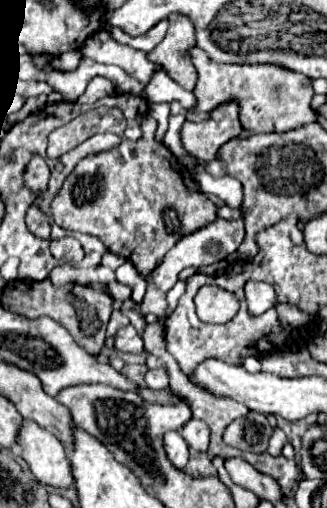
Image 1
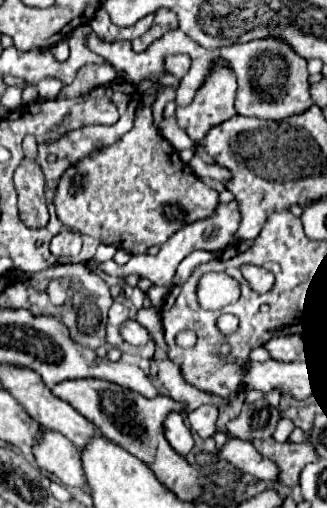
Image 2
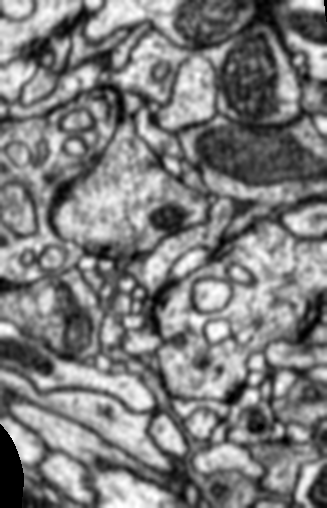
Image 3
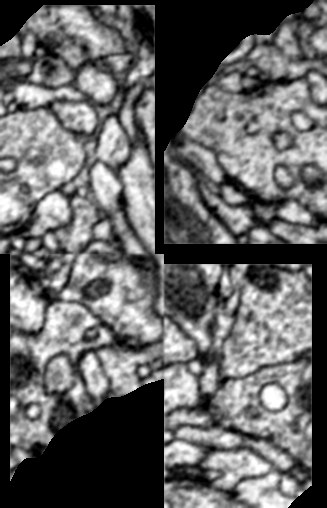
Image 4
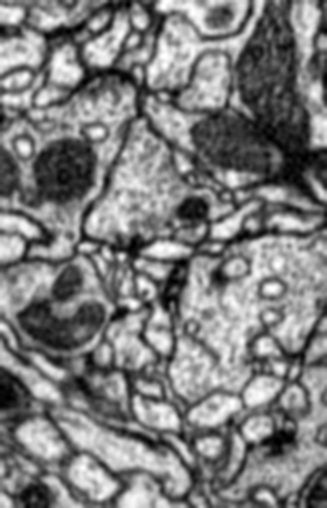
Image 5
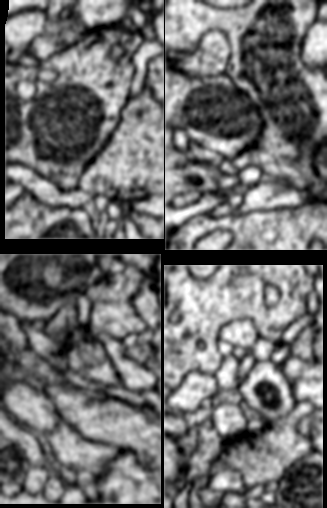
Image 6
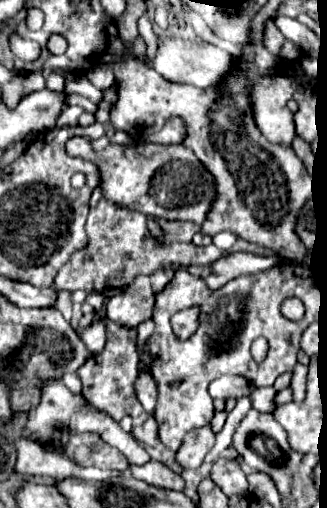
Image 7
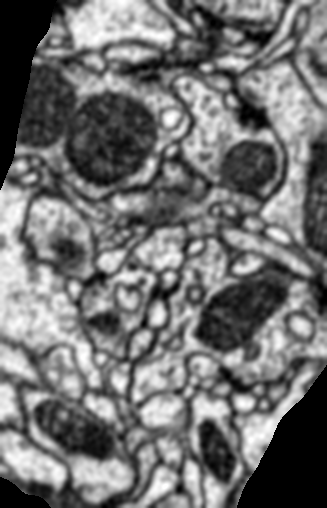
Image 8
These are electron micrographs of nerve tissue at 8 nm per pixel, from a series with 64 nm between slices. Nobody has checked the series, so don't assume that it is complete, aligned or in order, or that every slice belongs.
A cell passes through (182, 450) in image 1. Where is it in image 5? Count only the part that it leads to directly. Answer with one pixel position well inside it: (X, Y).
(155, 415)

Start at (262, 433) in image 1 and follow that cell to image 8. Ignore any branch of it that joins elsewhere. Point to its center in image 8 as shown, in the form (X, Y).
(170, 448)

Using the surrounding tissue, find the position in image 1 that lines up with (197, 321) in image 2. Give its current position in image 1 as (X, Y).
(196, 334)

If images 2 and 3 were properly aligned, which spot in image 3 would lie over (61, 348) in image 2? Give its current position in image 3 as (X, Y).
(54, 359)

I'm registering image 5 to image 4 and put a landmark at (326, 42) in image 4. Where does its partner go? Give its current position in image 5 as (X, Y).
(311, 391)

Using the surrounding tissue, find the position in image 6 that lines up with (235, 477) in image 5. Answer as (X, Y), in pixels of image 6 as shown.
(208, 464)

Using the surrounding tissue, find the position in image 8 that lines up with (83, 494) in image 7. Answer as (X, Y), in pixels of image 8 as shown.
(31, 401)

